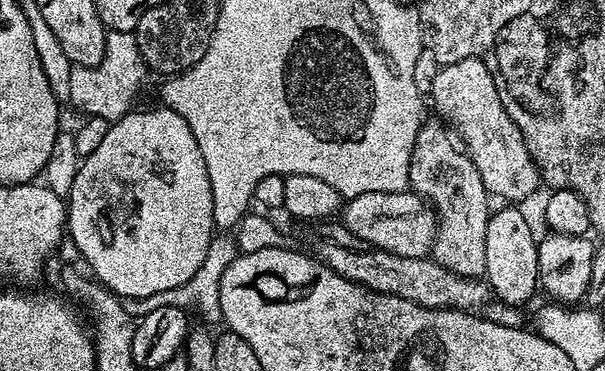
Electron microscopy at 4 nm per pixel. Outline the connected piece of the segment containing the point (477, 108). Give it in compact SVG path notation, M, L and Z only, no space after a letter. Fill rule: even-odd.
M471 56L470 58L462 58L461 60L453 60L445 63L432 76L432 100L430 96L430 104L437 108L439 119L443 120L445 125L458 137L459 143L462 145L465 152L468 153L468 157L474 162L474 166L478 168L478 174L482 174L482 182L486 186L486 190L493 197L501 196L501 201L504 202L520 202L516 200L524 200L527 196L532 196L536 192L536 187L541 187L542 181L540 179L540 172L536 169L536 164L532 161L532 155L528 152L526 142L522 138L522 134L518 130L518 126L514 126L514 118L510 118L510 114L506 114L506 106L502 106L502 98L498 98L498 90L494 86L494 78L490 74L490 70L477 58L477 56Z

